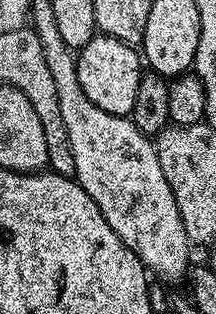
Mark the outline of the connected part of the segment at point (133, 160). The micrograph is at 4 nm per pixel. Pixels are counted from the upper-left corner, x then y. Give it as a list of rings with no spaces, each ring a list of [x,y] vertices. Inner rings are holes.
[[[52,23],[46,26],[46,31],[42,38],[44,57],[55,84],[59,113],[75,160],[74,178],[99,206],[116,235],[152,274],[157,274],[154,276],[168,282],[182,280],[188,272],[191,244],[183,229],[174,194],[163,175],[154,142],[128,116],[106,113],[87,97],[79,82],[76,56],[58,37]]]

